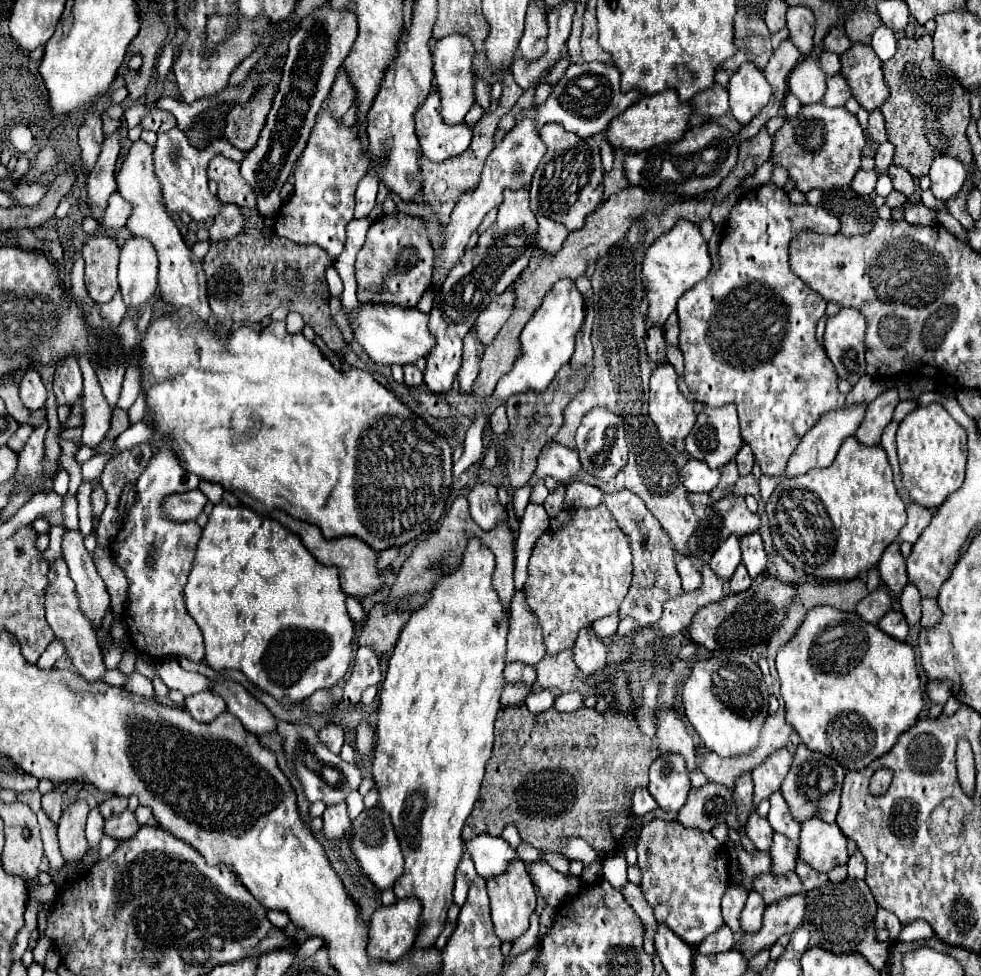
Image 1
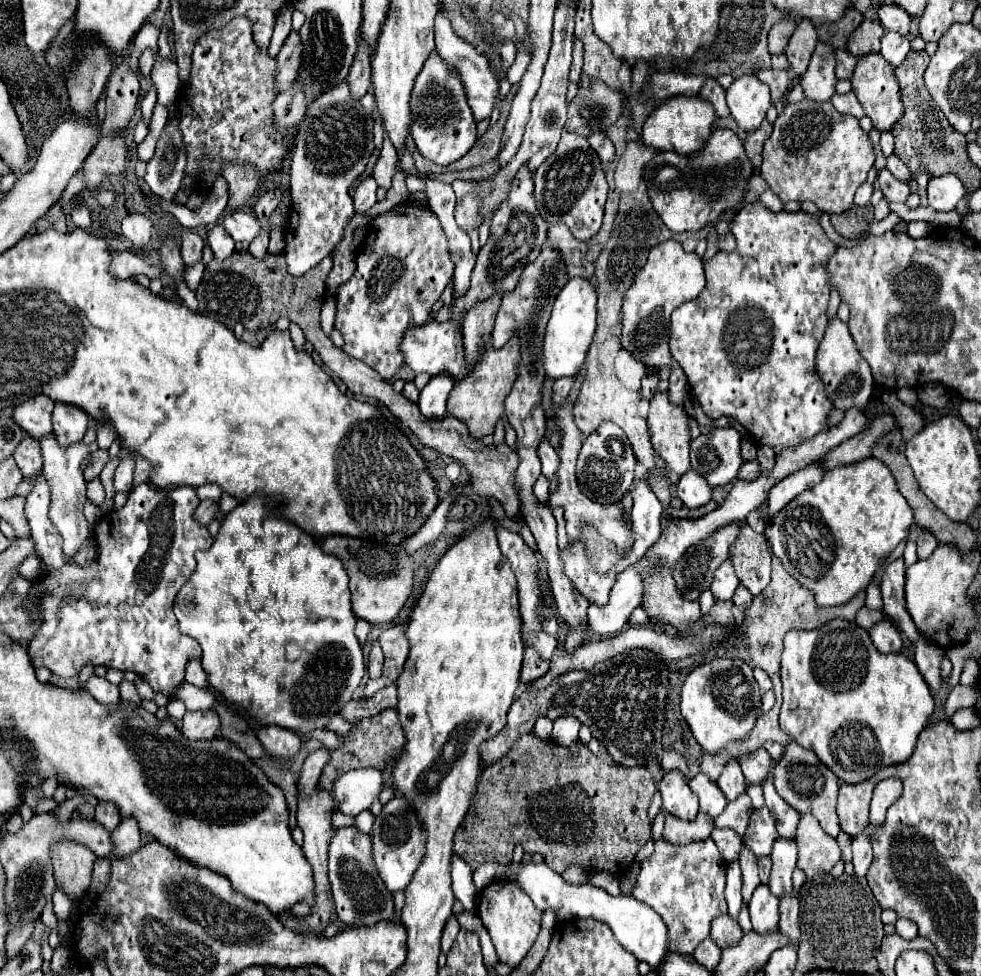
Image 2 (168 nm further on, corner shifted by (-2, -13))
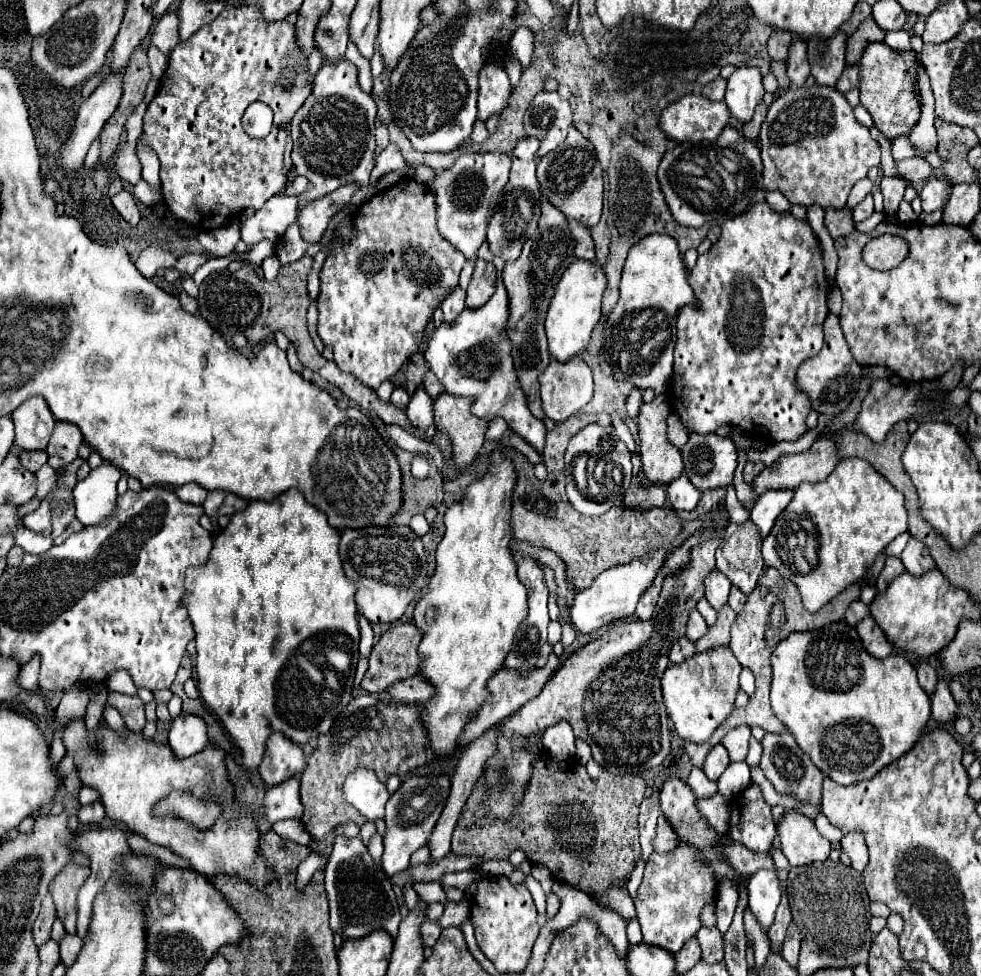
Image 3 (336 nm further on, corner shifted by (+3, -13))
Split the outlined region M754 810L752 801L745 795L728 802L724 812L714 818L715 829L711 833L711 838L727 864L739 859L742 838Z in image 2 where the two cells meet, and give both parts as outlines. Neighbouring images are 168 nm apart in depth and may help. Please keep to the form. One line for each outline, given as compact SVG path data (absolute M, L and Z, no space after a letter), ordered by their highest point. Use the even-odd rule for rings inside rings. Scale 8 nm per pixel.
M746 795L740 796L739 799L728 802L724 812L714 818L715 828L731 829L731 831L743 838L746 828L750 824L751 812L754 810L750 798L747 798Z
M715 828L711 833L711 838L718 847L720 854L724 860L729 863L733 863L739 859L740 850L743 842L742 838L738 834L735 834L731 829L718 829Z

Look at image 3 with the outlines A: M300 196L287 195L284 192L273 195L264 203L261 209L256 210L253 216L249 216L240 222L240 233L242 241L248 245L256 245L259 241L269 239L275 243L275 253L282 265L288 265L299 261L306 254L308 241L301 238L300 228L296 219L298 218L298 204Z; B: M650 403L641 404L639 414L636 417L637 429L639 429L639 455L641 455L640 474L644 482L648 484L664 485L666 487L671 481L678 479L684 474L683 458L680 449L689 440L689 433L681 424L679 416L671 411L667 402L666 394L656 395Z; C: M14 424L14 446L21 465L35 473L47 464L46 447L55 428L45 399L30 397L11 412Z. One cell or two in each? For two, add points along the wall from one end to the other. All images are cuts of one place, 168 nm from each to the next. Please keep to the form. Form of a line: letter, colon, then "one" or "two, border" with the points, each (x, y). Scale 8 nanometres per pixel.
A: two, border (295, 222), (286, 229), (282, 238), (275, 244)
B: two, border (671, 411), (666, 419), (666, 438), (679, 450)
C: two, border (45, 450), (30, 450), (16, 451)

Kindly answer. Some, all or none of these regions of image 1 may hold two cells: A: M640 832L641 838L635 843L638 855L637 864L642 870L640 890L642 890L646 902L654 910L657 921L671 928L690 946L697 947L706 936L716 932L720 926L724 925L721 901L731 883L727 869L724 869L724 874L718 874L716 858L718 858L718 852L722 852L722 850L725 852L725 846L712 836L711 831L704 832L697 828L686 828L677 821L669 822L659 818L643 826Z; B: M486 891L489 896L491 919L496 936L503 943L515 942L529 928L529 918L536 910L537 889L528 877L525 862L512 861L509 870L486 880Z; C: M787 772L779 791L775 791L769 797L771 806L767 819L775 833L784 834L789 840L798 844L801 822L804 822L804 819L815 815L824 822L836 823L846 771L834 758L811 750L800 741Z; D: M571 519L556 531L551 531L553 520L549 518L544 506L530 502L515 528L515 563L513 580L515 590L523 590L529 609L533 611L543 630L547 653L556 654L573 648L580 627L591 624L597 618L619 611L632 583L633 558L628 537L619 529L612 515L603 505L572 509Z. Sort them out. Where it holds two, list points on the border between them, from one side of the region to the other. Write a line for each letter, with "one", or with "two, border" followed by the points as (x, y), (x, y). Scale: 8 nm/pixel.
A: one
B: one
C: two, border (779, 790), (789, 811), (800, 823)
D: two, border (549, 527), (532, 548), (528, 560), (528, 574), (523, 589)

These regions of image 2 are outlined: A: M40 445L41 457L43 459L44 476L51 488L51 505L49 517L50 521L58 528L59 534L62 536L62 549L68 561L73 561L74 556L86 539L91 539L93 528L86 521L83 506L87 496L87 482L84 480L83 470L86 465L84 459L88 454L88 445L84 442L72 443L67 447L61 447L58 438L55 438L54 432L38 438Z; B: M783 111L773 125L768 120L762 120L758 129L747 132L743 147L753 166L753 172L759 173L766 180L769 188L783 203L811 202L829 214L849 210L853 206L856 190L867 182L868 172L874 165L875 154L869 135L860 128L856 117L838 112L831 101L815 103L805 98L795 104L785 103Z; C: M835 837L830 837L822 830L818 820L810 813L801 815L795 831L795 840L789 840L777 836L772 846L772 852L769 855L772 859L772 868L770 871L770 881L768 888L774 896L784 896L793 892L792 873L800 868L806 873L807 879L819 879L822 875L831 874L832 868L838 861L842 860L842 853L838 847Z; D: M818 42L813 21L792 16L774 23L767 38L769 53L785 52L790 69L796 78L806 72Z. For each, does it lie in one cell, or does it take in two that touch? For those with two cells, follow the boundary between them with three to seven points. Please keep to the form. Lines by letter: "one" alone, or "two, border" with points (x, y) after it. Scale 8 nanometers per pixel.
A: one
B: two, border (773, 125), (769, 137), (763, 144), (762, 162), (758, 172)
C: two, border (795, 840), (797, 854), (797, 867)
D: two, border (798, 19), (794, 30), (787, 40), (785, 51)

